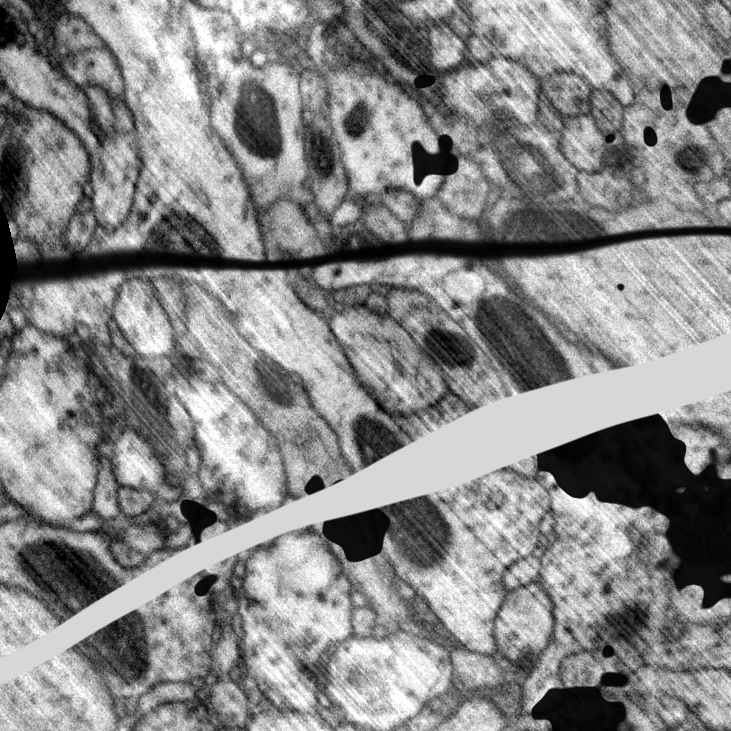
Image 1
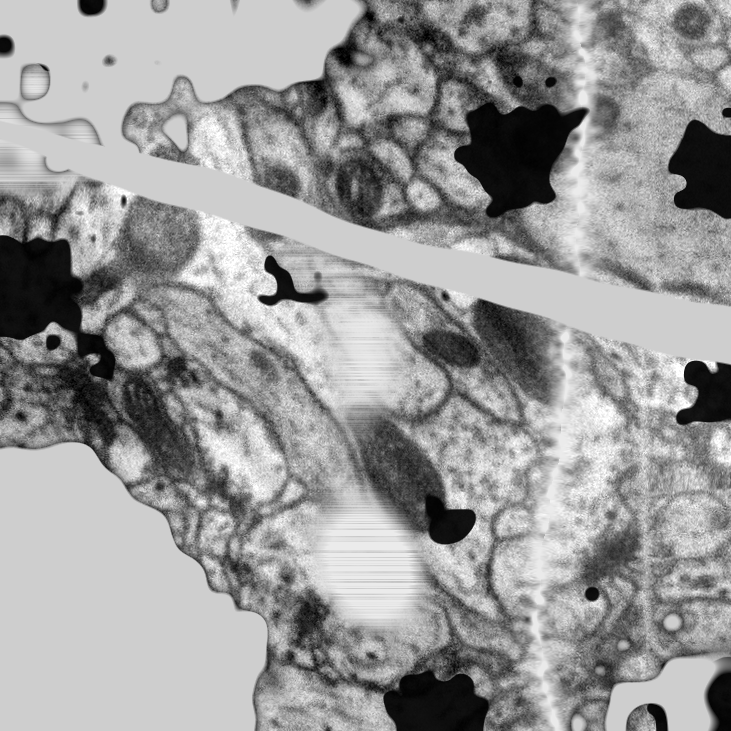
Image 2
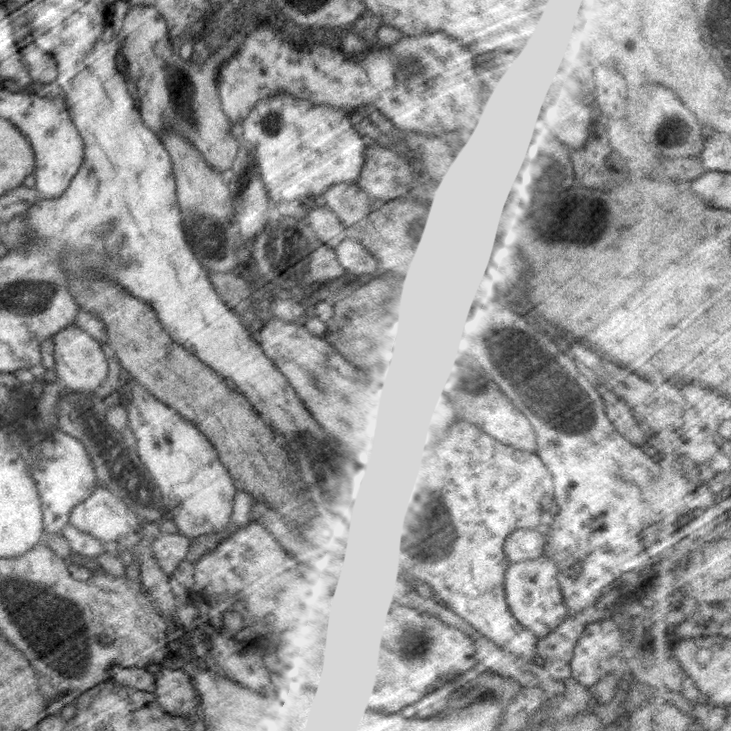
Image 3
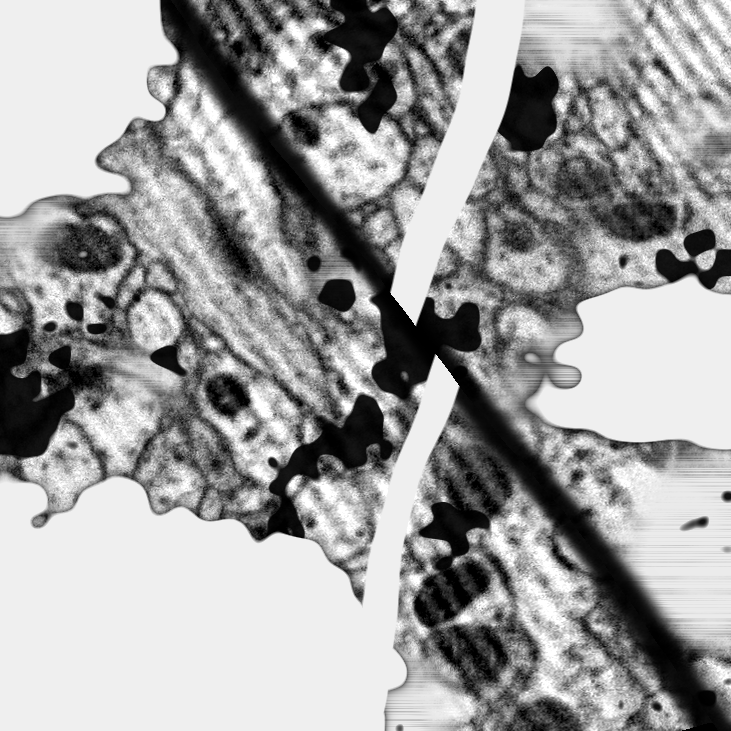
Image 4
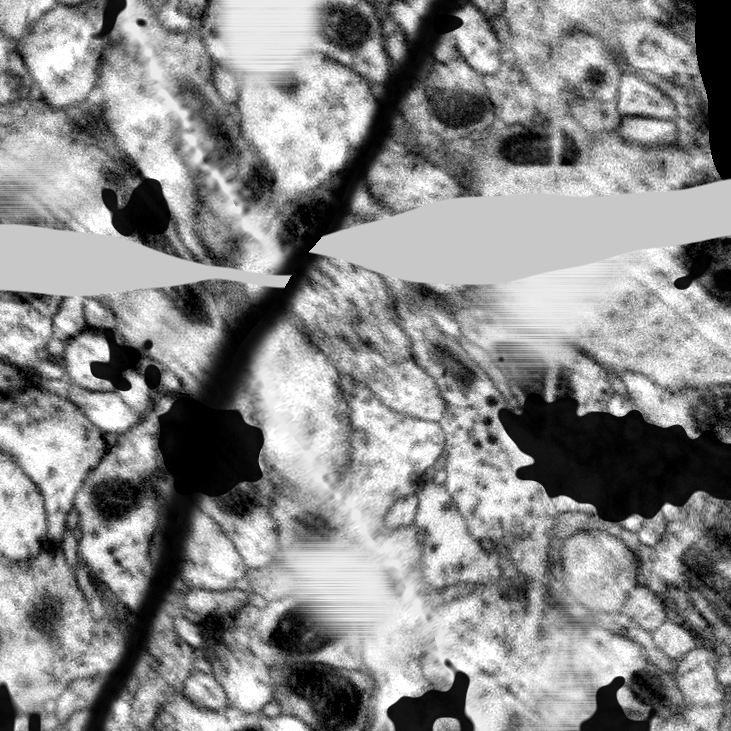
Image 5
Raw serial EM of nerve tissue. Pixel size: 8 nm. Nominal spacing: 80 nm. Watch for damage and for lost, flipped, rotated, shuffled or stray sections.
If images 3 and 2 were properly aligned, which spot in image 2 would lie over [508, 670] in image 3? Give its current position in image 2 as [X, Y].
[490, 648]

